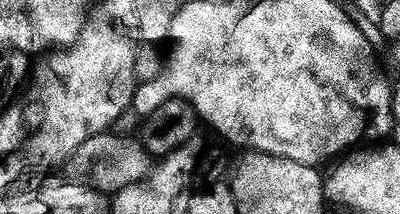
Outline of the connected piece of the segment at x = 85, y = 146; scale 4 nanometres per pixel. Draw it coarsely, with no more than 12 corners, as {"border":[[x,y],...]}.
{"border":[[115,131],[84,139],[67,182],[113,195],[144,179],[150,153]]}

